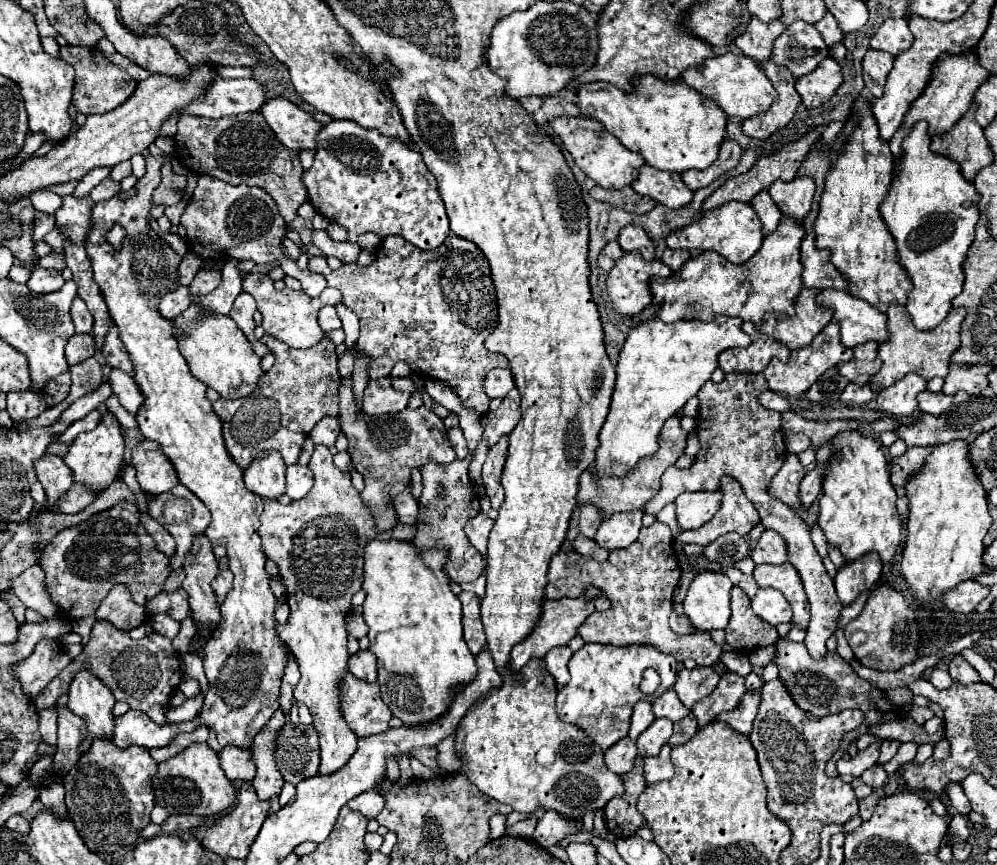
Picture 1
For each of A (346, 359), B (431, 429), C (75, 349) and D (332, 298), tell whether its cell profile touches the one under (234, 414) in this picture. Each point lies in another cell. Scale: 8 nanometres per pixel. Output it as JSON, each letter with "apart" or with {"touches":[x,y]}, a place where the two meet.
{"A":{"touches":[337,368]},"B":{"touches":[338,398]},"C":"apart","D":{"touches":[291,346]}}

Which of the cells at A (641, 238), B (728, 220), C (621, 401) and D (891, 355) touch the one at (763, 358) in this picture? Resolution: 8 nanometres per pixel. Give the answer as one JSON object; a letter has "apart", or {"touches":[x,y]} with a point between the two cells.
{"A":"apart","B":"apart","C":{"touches":[737,346]},"D":"apart"}

